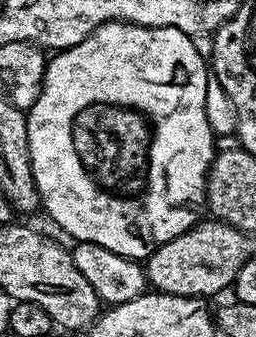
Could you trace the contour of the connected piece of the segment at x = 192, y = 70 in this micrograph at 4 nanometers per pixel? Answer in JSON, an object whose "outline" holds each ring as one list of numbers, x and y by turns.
{"outline":[[105,22,103,26,97,26,96,29,89,34,80,44,76,44,67,50,59,50,46,63,46,75,42,81,42,91,36,100,36,104,26,114,26,131,28,132,28,152,30,153,30,167,34,170,34,183,38,189,41,209,46,209,46,214,63,230,66,234,74,237,75,243,91,242,92,244,100,244,100,248,108,248,108,252,116,252,125,258,133,258,135,260,145,260,151,254,158,251,159,246,168,244,168,240,176,240,176,236,180,236,184,232,188,232,199,222,203,221,206,205,206,177,210,171,210,166,214,162,216,153,216,135,213,128,208,124,208,112,206,111,206,89,208,88,208,80,212,76,208,69,207,59,200,56,200,52,196,52,196,44,194,38,189,34,180,32,180,28,172,28,171,26,137,26,134,22]]}

